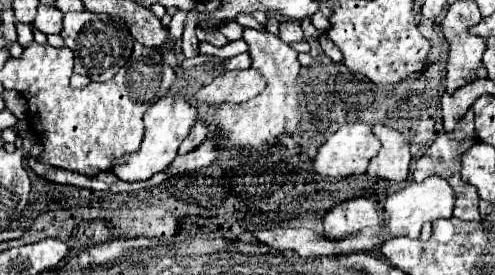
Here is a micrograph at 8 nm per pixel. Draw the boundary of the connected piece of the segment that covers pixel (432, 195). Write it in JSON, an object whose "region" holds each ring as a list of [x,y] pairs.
{"region":[[[430,176],[424,182],[410,182],[406,188],[390,194],[384,204],[384,228],[388,236],[408,236],[418,238],[420,228],[426,222],[434,222],[438,218],[450,218],[456,204],[456,194],[452,186],[442,176]]]}

